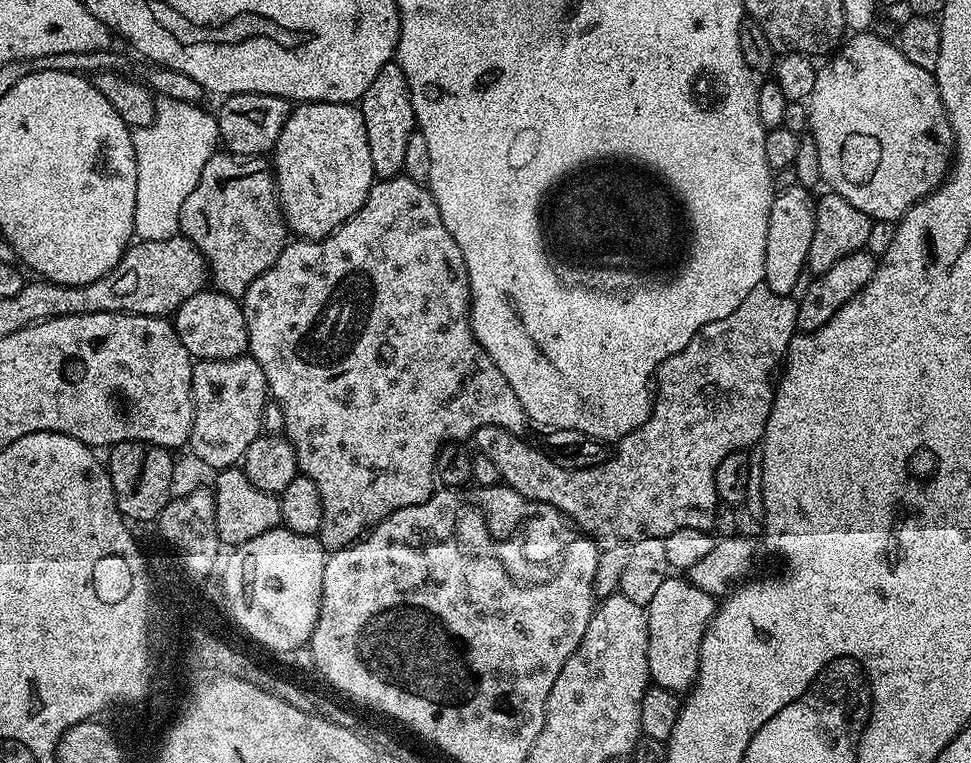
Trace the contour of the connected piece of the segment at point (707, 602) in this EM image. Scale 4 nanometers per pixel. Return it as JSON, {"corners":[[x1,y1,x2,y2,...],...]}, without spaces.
{"corners":[[669,574,666,582,647,604,648,614,648,675,657,688,677,694,687,693,698,675,698,658,702,638,718,607,717,597,698,590,680,574]]}

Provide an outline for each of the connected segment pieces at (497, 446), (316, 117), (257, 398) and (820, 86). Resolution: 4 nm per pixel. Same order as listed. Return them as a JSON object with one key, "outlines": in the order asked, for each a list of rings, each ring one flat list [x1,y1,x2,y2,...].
{"outlines":[[[761,286,742,298,742,306,738,306,734,314,726,314,726,318,702,326,685,348,666,358,657,368,652,412,634,431,623,436,608,459,598,466,563,468,546,459,539,447,531,448,517,433,498,426,482,426,477,430,475,451,494,461,500,479,507,487,558,509,585,536,597,542,663,538,683,528,712,530,718,509,714,486,718,462,722,462,726,454,751,449,751,444,759,445,763,441,772,409,774,373,785,359,788,343,798,332,797,307,797,301,791,295,776,294]],[[297,103,278,134,270,163,288,231,305,240,323,240,343,226,364,205,374,183,366,122,356,104]],[[251,354,229,360,196,360,192,365,192,432,188,436,193,454,208,468,228,470,239,465,246,446,261,435,264,403,269,400,262,366]],[[874,33,849,35,834,55,817,67,814,90,806,101,808,126,817,144,823,183,872,221,896,222,943,182,954,159,954,141,935,75,914,66,893,41,891,44]]]}

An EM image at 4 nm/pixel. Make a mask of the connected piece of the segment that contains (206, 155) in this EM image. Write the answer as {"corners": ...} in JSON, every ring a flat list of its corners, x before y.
{"corners":[[160,98,156,101,156,117,150,126,138,128,132,132,132,145,134,146,134,154,136,155,136,165,138,166,138,190,136,191,136,205,134,206,134,226,136,227,135,235,141,240,165,240,180,232,180,211,182,210,182,202,186,202,186,198,190,198,190,190,194,190,194,186,198,186,198,178,202,178,202,166,206,166,206,162,210,162,210,158,215,156,220,144,220,131,216,125,216,116,210,114,207,116,203,112,199,103,188,103,186,101,178,101]]}

